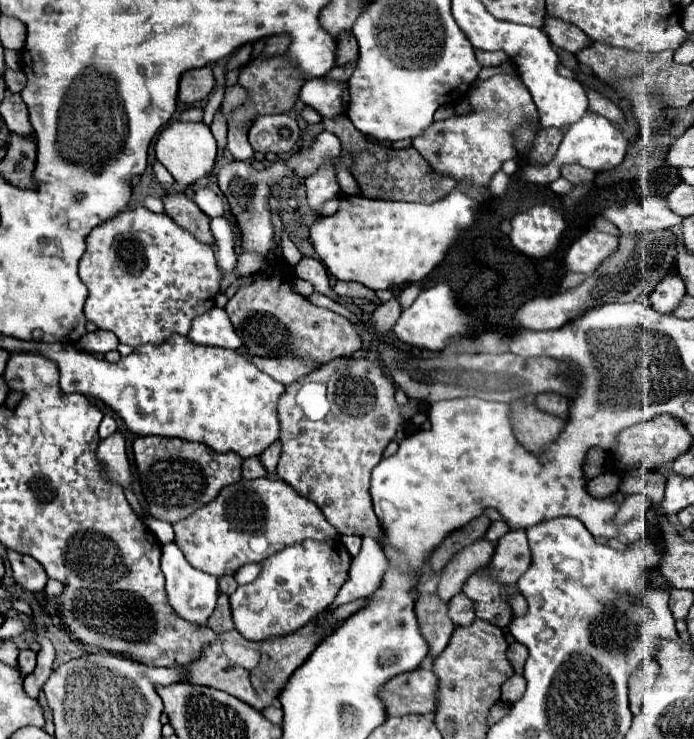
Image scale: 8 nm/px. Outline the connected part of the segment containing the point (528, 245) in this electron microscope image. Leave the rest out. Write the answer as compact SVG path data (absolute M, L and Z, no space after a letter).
M533 205L525 213L515 215L510 223L512 229L509 233L509 239L513 243L513 247L519 249L521 253L541 259L541 257L553 255L559 249L559 239L565 229L565 221L551 205Z

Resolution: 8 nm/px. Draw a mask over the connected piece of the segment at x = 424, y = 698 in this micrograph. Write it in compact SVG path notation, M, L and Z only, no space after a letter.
M417 669L389 681L389 687L385 687L385 695L381 695L381 699L385 699L389 715L425 715L435 713L437 693L437 675L433 671Z

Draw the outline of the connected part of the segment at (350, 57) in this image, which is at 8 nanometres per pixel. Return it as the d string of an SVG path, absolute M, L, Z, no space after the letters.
M345 31L338 37L337 66L344 66L358 58L358 44L351 31Z

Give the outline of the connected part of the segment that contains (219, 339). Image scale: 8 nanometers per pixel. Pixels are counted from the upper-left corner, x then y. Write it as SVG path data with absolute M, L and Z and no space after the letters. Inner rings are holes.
M213 307L205 315L193 319L187 337L197 345L213 345L225 349L237 349L243 345L239 335L233 331L225 309L219 307Z

